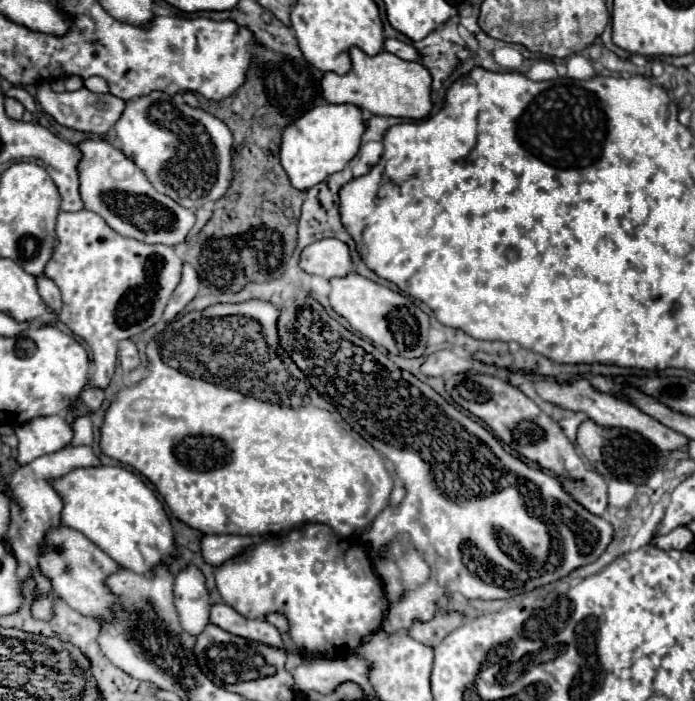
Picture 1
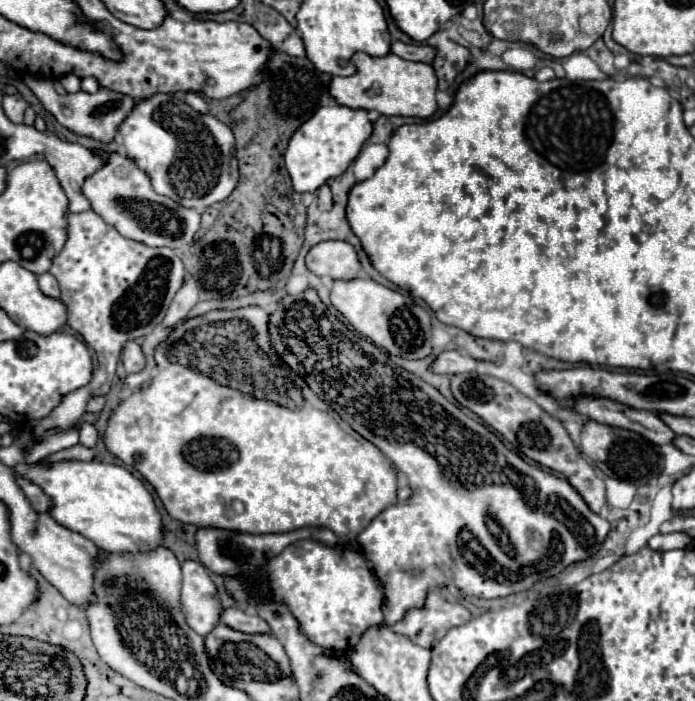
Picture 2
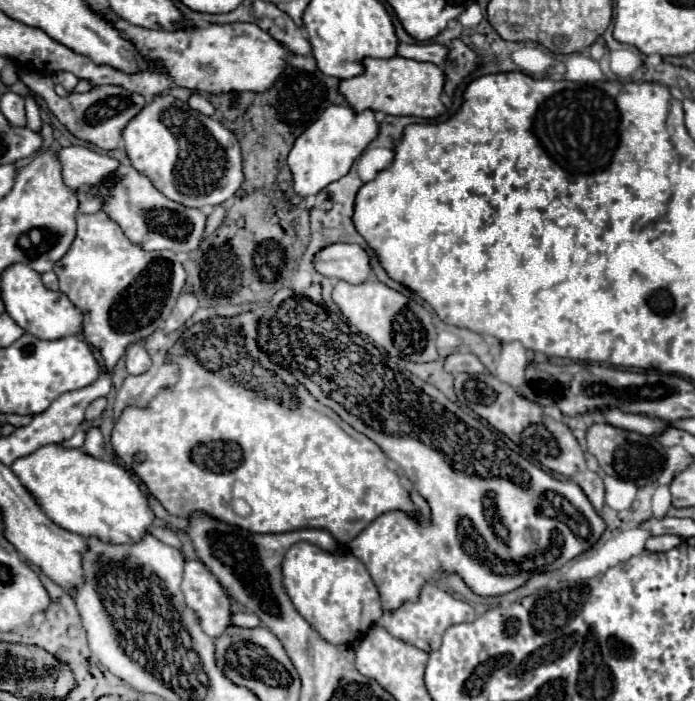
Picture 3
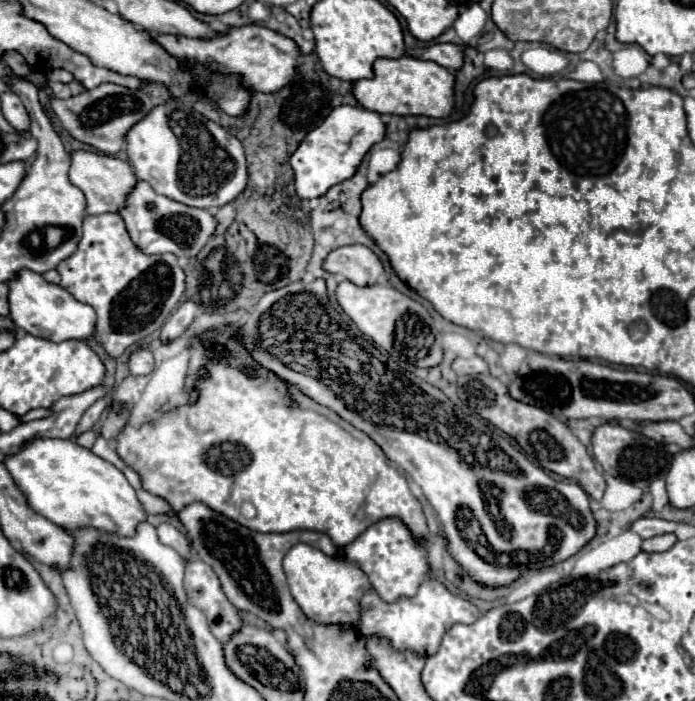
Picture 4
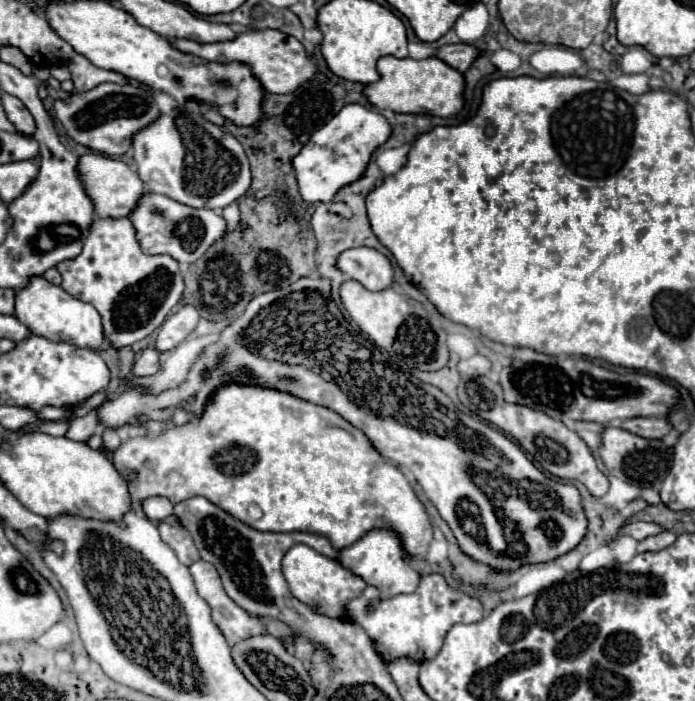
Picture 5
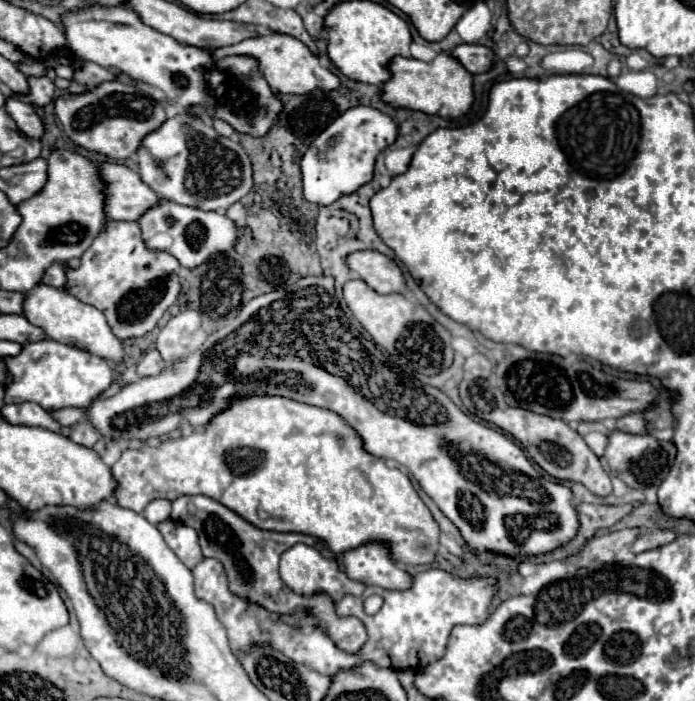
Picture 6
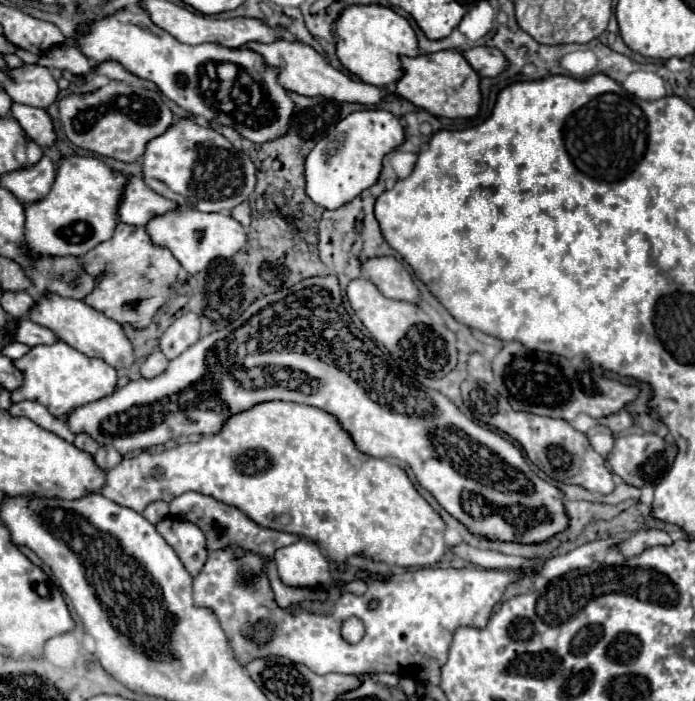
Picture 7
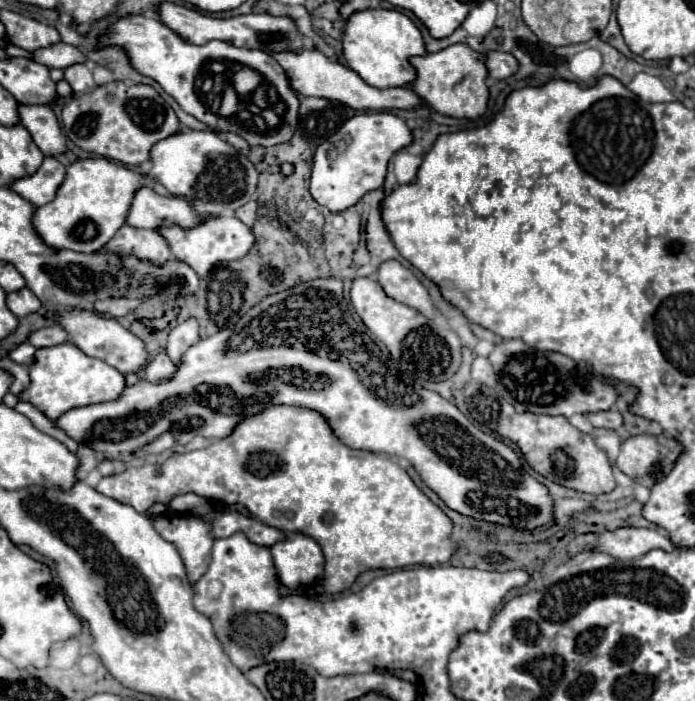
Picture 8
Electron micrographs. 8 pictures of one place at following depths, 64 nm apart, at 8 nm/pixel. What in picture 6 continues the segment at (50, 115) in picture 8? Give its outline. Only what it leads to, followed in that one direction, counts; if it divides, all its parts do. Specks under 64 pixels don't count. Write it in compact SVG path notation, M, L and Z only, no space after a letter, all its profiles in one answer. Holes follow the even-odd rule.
M8 96L6 104L4 104L4 110L16 122L18 130L24 132L26 136L30 136L30 138L42 138L44 136L44 126L42 126L40 118L36 116L36 112L32 110L30 104L26 104L26 102L22 102L14 96Z

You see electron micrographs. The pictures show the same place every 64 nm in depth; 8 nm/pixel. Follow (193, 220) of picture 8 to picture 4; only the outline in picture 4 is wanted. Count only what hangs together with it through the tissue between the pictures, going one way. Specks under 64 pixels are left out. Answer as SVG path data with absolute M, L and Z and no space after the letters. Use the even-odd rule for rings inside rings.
M74 150L71 153L68 177L70 182L74 186L78 186L86 196L86 214L116 212L124 204L128 192L136 184L134 170L130 168L128 162L124 162L116 156L108 156L108 154L100 154L100 152L88 152L88 150Z

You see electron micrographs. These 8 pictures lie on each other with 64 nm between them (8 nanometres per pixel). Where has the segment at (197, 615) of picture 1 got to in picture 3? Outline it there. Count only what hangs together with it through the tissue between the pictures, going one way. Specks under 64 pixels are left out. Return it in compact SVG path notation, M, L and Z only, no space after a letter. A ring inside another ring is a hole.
M188 560L184 566L182 592L186 606L198 614L198 622L210 638L220 636L230 626L230 604L216 576L200 562Z

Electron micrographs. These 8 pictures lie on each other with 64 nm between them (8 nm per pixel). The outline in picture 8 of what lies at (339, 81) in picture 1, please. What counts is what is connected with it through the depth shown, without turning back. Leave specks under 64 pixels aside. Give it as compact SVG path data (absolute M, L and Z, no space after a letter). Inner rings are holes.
M466 44L448 46L436 54L410 58L410 64L416 70L416 78L406 84L412 92L422 98L422 102L442 116L452 118L478 118L486 112L488 106L488 88L486 88L486 66L484 56L472 52Z

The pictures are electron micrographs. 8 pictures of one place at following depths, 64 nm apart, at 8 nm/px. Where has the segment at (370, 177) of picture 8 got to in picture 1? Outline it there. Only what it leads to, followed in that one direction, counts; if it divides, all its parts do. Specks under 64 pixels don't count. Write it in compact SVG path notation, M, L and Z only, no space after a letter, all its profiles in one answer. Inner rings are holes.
M322 104L308 110L302 118L298 118L298 122L290 122L282 132L280 164L292 186L308 190L326 176L340 172L356 156L364 130L366 126L360 116L360 108L352 104Z

